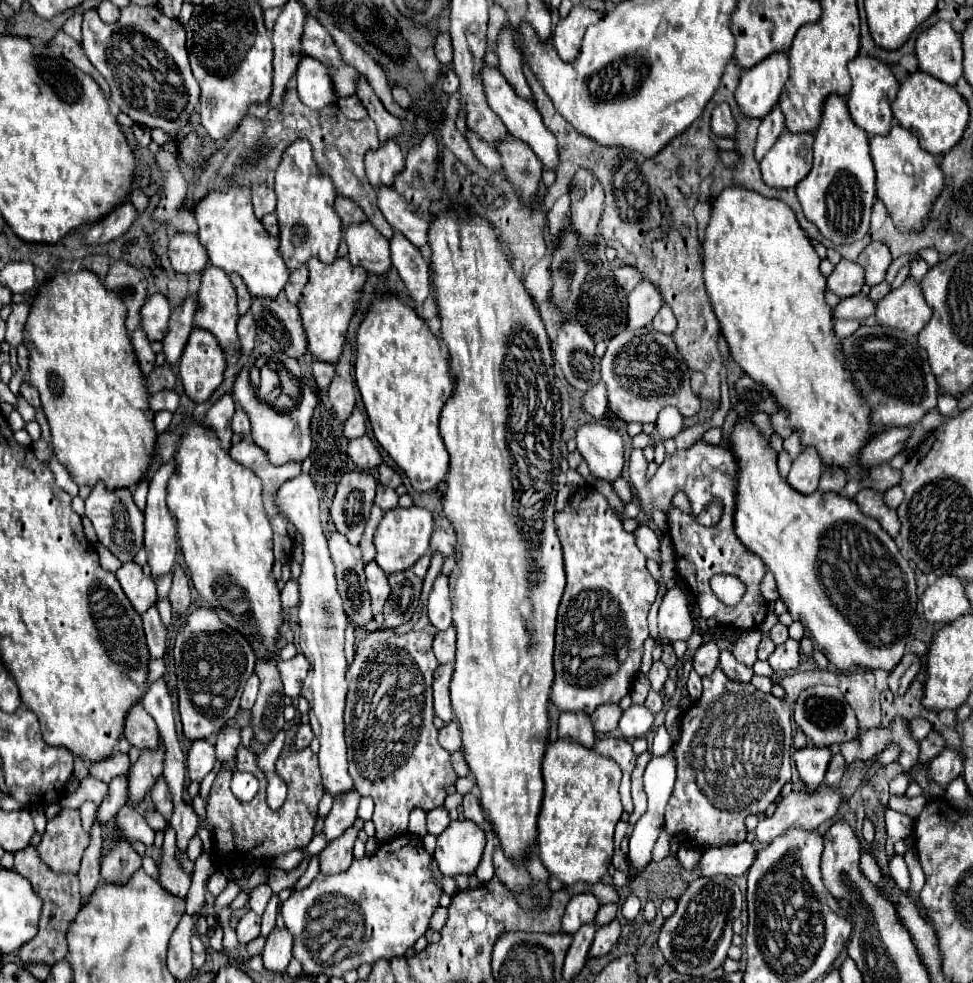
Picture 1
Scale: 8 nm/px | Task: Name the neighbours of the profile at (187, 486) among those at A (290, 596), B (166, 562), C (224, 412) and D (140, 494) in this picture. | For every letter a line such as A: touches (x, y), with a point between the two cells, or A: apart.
A: touches (281, 603)
B: touches (170, 508)
C: touches (216, 436)
D: apart

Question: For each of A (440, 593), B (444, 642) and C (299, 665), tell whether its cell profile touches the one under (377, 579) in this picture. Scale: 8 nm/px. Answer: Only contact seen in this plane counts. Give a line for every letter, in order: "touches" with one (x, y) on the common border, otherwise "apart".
A: apart
B: apart
C: apart

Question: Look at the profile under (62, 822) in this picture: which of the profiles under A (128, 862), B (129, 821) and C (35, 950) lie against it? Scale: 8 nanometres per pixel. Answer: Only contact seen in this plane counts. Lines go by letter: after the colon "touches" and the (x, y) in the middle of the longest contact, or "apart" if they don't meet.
A: apart
B: apart
C: touches (50, 867)

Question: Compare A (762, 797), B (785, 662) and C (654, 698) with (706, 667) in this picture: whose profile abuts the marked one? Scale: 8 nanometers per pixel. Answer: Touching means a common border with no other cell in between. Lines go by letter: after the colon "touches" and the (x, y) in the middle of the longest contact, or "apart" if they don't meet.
A: touches (710, 674)
B: apart
C: apart

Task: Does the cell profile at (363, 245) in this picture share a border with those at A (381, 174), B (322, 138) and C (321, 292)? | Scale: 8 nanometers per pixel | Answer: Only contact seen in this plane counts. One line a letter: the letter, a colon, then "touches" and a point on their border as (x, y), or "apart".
A: apart
B: touches (377, 230)
C: touches (358, 266)

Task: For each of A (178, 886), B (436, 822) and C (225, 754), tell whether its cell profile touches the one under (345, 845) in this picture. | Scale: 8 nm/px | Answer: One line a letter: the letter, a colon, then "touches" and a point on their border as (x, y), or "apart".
A: apart
B: apart
C: apart

